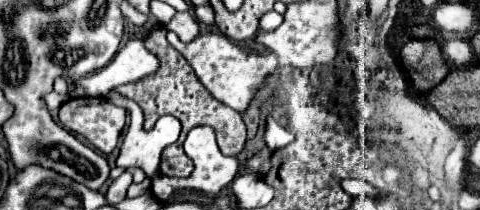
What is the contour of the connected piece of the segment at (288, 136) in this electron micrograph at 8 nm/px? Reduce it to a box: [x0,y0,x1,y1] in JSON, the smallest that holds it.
[266,118,294,152]

